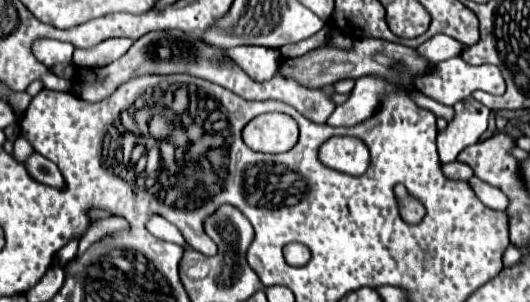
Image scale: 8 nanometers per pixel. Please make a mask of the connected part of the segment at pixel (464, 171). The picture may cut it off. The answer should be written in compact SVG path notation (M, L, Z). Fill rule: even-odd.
M453 161L453 163L447 163L443 165L443 173L449 177L449 179L461 179L461 181L467 181L473 171L469 169L469 165L461 163L461 161Z

